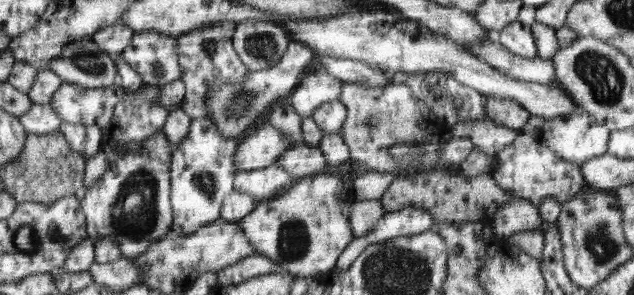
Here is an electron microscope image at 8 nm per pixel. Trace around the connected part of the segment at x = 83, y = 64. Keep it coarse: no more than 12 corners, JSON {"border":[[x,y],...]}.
{"border":[[92,36],[70,40],[47,67],[87,88],[116,84]]}

